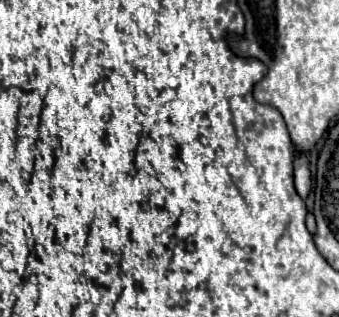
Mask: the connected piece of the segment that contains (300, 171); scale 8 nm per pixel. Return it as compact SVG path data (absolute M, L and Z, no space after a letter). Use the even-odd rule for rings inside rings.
M304 153L294 155L294 179L296 179L296 191L302 199L308 197L310 191L310 169L308 157Z

